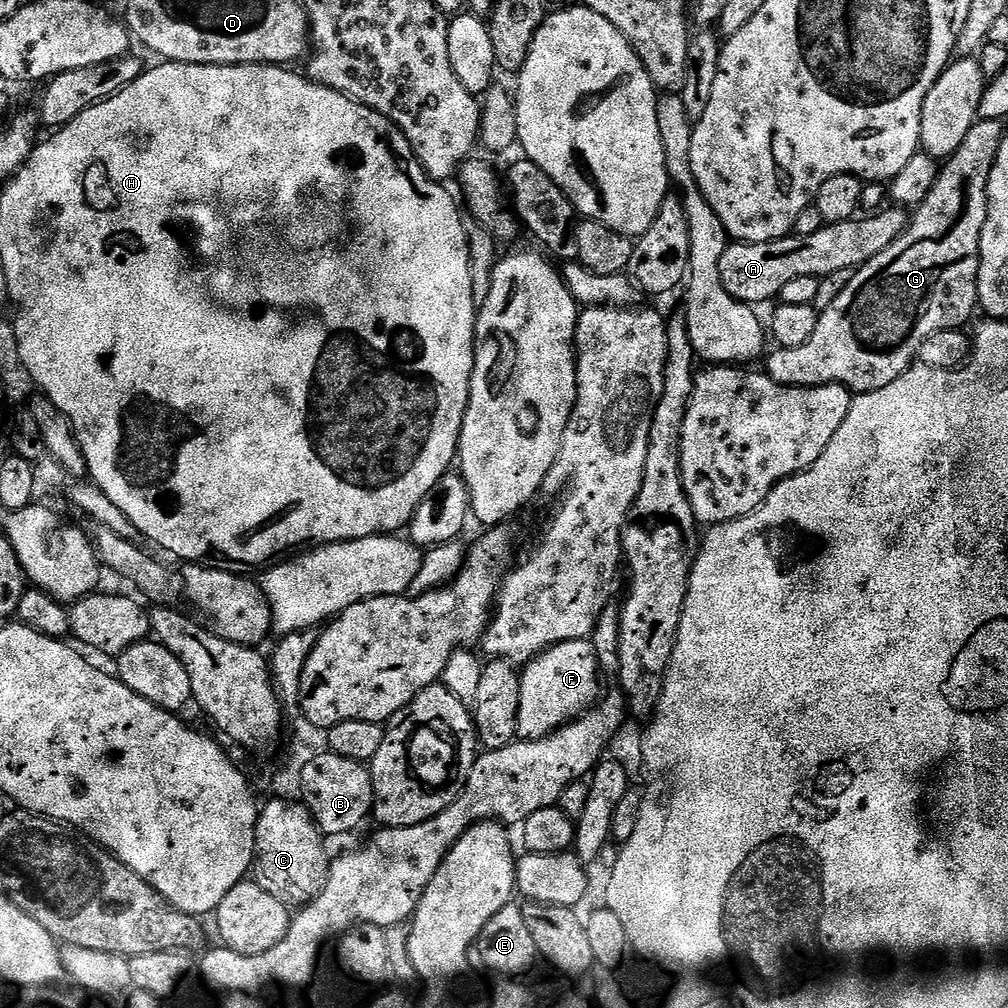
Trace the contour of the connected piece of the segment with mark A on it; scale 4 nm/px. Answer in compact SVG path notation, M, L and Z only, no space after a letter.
M888 206L885 212L880 212L877 216L860 219L825 224L822 230L818 230L818 234L805 236L789 234L777 240L757 244L729 243L720 263L722 282L728 293L743 304L761 306L760 304L766 303L767 300L775 301L780 295L782 286L786 286L786 282L794 278L807 276L827 278L835 272L847 273L849 270L859 268L861 264L870 262L870 258L882 254L886 246L893 244L904 233L910 216L903 207Z

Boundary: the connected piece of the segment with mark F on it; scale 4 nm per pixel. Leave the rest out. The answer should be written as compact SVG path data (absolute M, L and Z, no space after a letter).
M591 639L570 640L551 644L545 652L539 652L533 660L523 665L520 674L522 694L518 694L518 730L517 737L522 740L537 740L550 735L555 728L561 728L569 720L576 719L582 712L588 711L597 703L601 695L600 676L602 669Z

